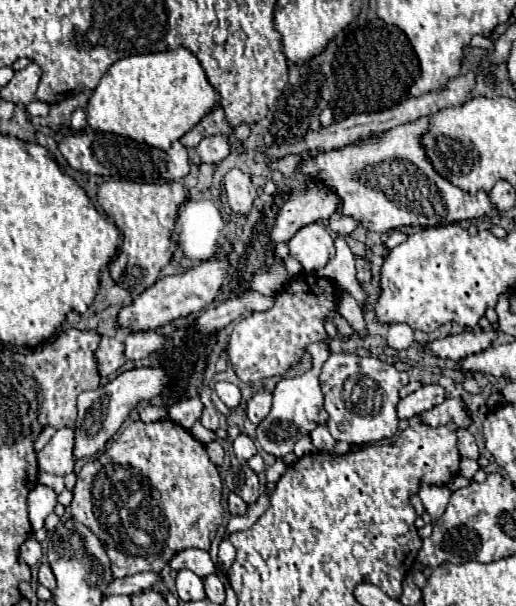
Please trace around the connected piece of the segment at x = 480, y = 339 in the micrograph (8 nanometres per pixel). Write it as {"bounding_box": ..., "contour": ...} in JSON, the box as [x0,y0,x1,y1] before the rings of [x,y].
{"bounding_box":[428,329,498,359],"contour":[[[474,329],[474,331],[464,331],[460,335],[448,335],[444,339],[436,339],[428,345],[428,349],[440,357],[440,359],[464,359],[468,355],[480,353],[488,347],[498,337],[498,329]]]}

